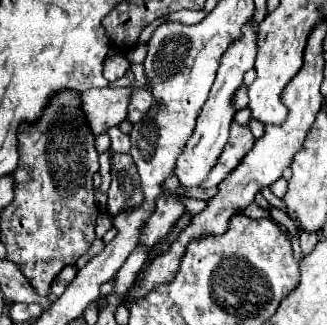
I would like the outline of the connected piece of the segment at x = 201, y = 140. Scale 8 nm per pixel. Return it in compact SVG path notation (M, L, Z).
M251 21L243 27L243 37L241 41L235 41L223 55L221 59L221 67L217 71L217 79L211 87L209 99L205 101L201 115L197 117L197 127L193 137L187 141L185 151L181 153L181 157L177 159L177 169L175 175L179 177L183 187L197 187L209 173L209 169L217 163L217 157L221 153L221 149L225 147L227 139L229 139L229 127L233 123L233 115L235 115L235 107L233 107L233 97L237 93L237 89L243 83L243 75L253 69L255 63L255 55L257 55L257 43L255 43L255 33L251 27Z

